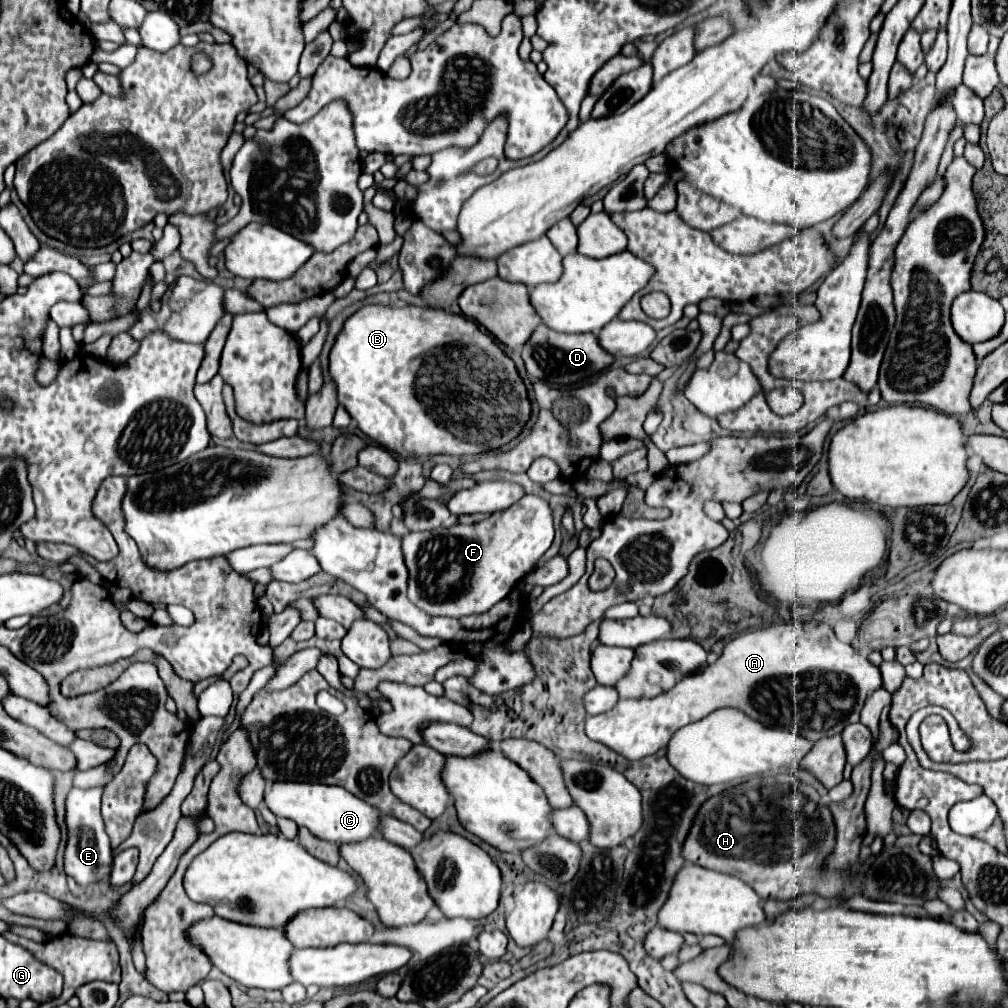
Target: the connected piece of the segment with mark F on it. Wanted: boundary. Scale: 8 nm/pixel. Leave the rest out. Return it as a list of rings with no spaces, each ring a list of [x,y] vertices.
[[[533,494],[523,496],[511,508],[493,512],[483,522],[471,526],[455,524],[451,528],[409,532],[403,538],[403,554],[409,570],[409,590],[407,590],[409,600],[417,608],[433,616],[461,618],[461,616],[489,612],[489,608],[493,608],[499,600],[507,598],[509,592],[521,582],[521,578],[527,576],[537,566],[541,556],[549,550],[553,538],[555,538],[555,528],[553,528],[551,504],[545,498]]]

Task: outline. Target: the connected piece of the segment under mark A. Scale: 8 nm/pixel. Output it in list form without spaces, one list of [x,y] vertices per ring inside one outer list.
[[[781,622],[761,630],[739,634],[737,638],[727,642],[723,654],[717,658],[715,664],[709,664],[697,670],[695,674],[685,676],[669,692],[663,692],[661,696],[639,700],[619,698],[619,704],[613,710],[597,716],[587,716],[585,734],[591,740],[609,746],[627,760],[641,760],[645,756],[653,756],[661,748],[667,748],[673,732],[677,732],[681,726],[697,722],[713,710],[725,706],[737,708],[765,726],[785,728],[801,734],[807,740],[819,740],[823,736],[839,734],[845,724],[859,722],[859,712],[863,708],[865,698],[877,688],[881,688],[879,668],[873,666],[865,656],[861,656],[851,644],[841,642],[829,624]]]

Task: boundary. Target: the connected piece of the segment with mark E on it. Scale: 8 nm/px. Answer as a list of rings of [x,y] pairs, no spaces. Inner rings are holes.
[[[95,786],[95,788],[73,788],[67,796],[67,828],[69,828],[69,842],[67,842],[67,850],[65,850],[65,872],[75,878],[75,882],[79,886],[89,886],[89,884],[99,884],[103,880],[109,878],[111,874],[111,864],[113,864],[113,856],[111,856],[111,844],[109,844],[109,836],[105,834],[105,826],[101,820],[101,796],[103,796],[103,788]]]

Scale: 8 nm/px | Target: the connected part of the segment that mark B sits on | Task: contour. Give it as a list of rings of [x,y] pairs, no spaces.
[[[369,304],[351,314],[341,332],[335,338],[335,344],[329,352],[329,374],[331,380],[337,386],[337,400],[339,404],[349,412],[349,416],[357,422],[359,430],[367,434],[371,440],[377,444],[397,452],[399,456],[431,456],[431,454],[453,454],[453,456],[465,456],[465,454],[481,454],[489,450],[497,450],[505,444],[509,444],[525,426],[531,414],[531,402],[527,398],[527,390],[523,386],[523,380],[519,378],[515,364],[511,358],[505,356],[505,352],[493,342],[493,338],[485,332],[479,330],[479,326],[461,316],[461,314],[451,314],[445,310],[437,308],[427,308],[427,306],[385,306],[385,304]]]

